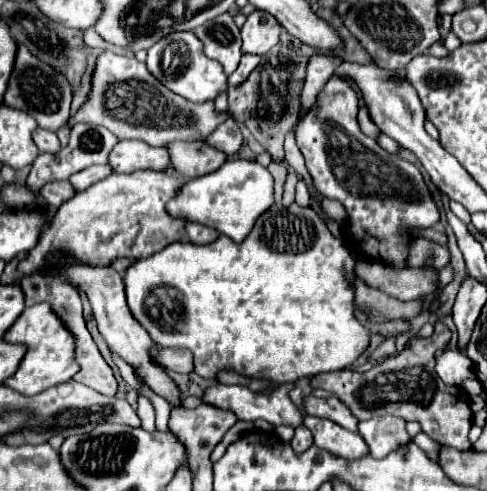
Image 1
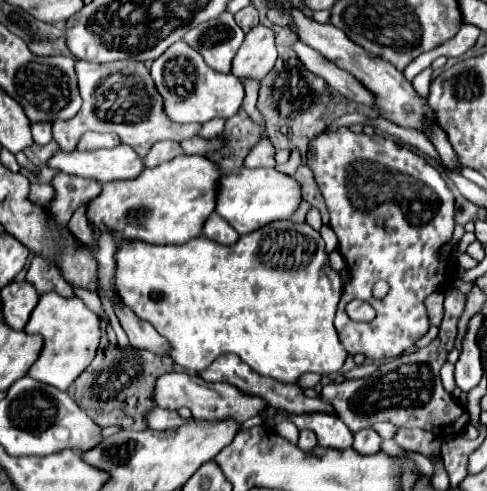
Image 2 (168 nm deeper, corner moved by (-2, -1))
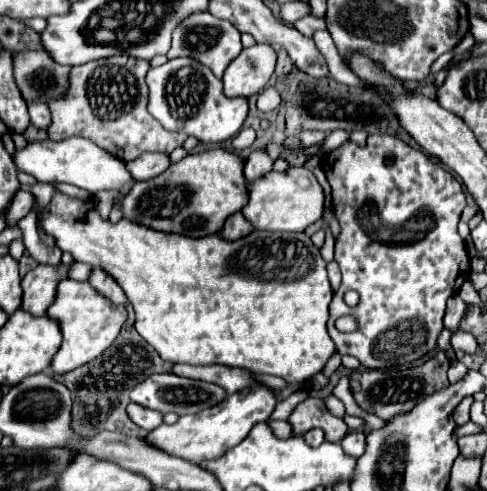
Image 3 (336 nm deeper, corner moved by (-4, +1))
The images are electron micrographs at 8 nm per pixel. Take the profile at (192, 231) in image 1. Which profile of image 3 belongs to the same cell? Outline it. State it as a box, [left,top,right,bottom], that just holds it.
[220,212,254,240]

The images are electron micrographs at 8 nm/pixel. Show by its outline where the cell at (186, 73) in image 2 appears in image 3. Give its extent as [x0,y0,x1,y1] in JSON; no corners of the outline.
[146,58,248,144]

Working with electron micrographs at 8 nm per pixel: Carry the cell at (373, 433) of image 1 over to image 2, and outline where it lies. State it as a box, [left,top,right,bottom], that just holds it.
[354,428,382,454]

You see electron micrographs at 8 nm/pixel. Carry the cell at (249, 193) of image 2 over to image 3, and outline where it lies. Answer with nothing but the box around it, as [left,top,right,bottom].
[242,168,324,232]

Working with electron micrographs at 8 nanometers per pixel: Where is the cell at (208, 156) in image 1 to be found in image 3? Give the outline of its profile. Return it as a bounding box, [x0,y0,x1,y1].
[126,154,170,182]

